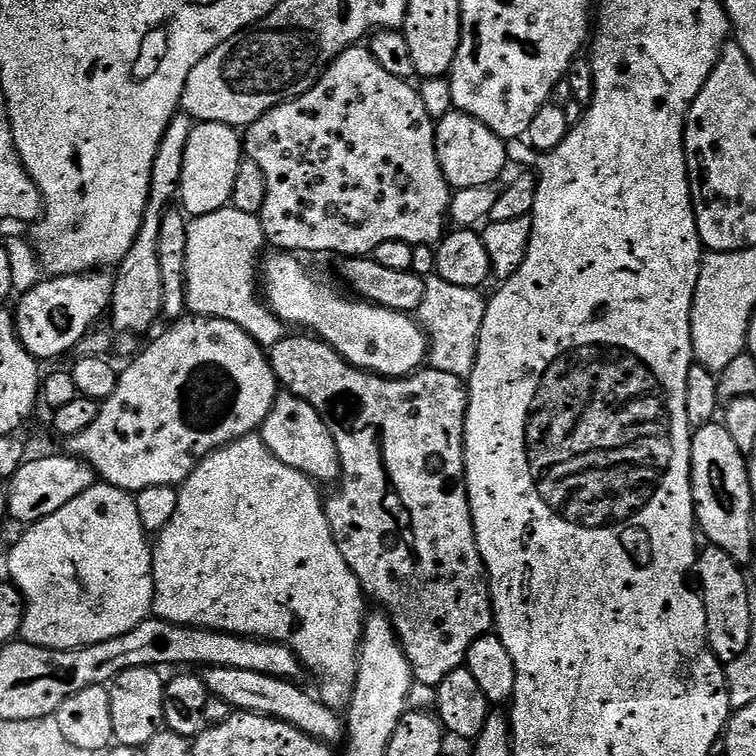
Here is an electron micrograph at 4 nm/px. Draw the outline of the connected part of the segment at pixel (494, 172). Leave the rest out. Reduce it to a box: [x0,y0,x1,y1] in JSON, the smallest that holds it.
[435,110,509,190]

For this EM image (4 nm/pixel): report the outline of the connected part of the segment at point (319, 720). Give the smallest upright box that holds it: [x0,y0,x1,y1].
[202,668,346,746]

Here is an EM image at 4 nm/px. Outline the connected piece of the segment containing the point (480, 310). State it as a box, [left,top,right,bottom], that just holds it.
[416,275,487,380]

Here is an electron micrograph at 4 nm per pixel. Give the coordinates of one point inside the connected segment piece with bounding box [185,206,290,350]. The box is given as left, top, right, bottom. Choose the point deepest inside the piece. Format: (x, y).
(221, 275)

